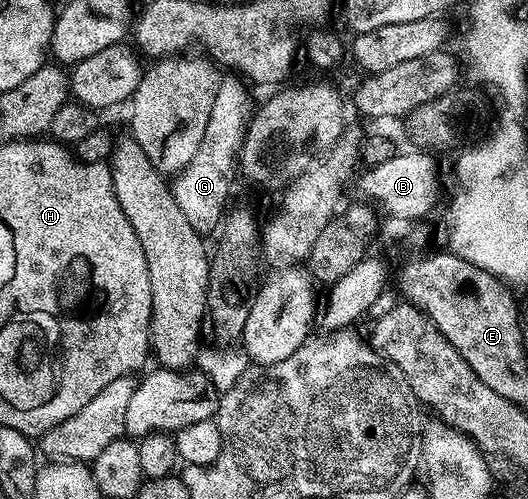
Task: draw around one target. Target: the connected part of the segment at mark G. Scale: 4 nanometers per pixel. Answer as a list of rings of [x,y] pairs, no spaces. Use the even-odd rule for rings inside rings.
[[[225,74],[225,77],[222,75],[220,79],[218,79],[217,89],[213,91],[213,101],[211,102],[211,114],[207,118],[207,126],[203,130],[203,138],[199,142],[199,148],[195,150],[195,154],[193,155],[191,160],[187,162],[185,168],[182,168],[180,172],[176,173],[176,175],[174,175],[171,180],[171,189],[173,192],[173,198],[177,203],[179,210],[182,211],[183,218],[187,220],[187,222],[193,228],[194,232],[200,234],[207,234],[207,232],[209,231],[210,231],[209,233],[212,233],[214,229],[216,229],[218,225],[220,225],[227,211],[227,205],[230,203],[230,201],[228,202],[229,187],[231,187],[233,184],[233,172],[235,176],[235,169],[238,167],[239,157],[241,154],[241,143],[243,142],[243,138],[245,137],[245,131],[248,130],[250,119],[255,111],[255,104],[252,104],[252,102],[249,101],[249,92],[247,89],[245,89],[245,87],[247,87],[246,81],[242,79],[240,75],[237,74]]]

